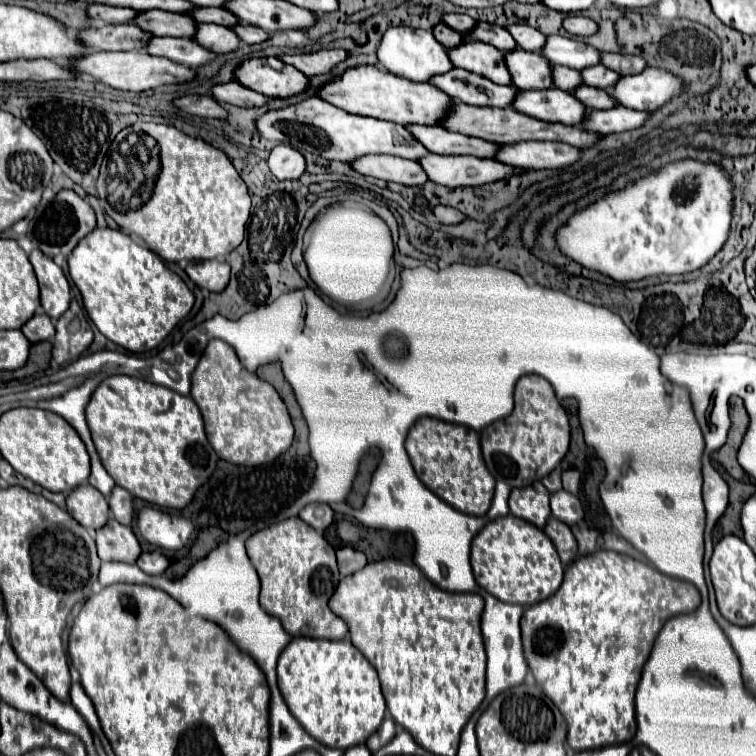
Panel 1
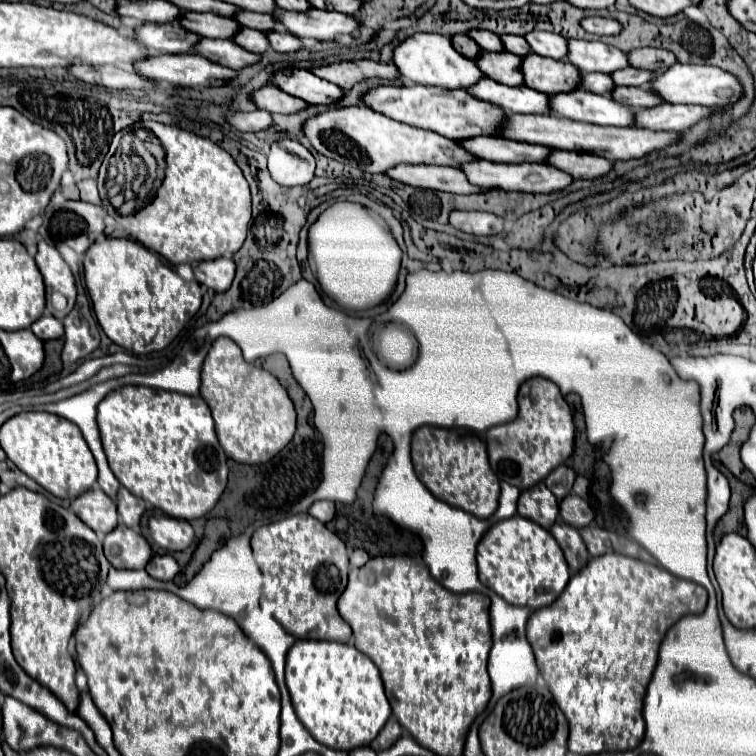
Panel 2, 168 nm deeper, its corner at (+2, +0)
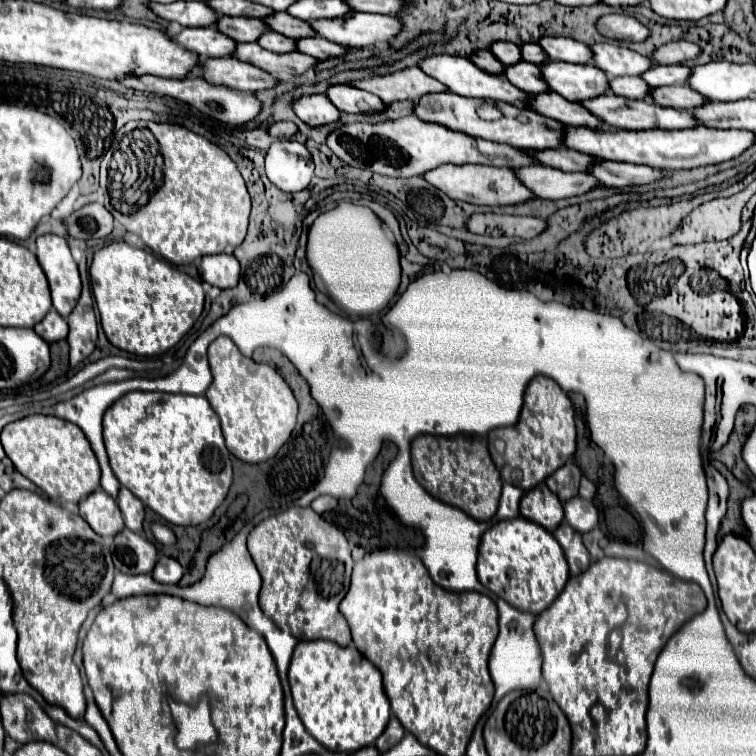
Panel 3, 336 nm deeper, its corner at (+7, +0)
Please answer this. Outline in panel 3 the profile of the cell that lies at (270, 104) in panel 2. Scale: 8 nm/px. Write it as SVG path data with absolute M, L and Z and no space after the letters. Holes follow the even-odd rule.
M326 95L300 97L298 101L294 101L294 113L310 127L336 123L342 115L342 111L336 109Z

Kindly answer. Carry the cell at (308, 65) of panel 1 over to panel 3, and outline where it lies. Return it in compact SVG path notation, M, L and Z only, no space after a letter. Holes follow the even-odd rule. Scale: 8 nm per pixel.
M416 67L396 71L396 73L384 75L384 77L372 77L372 79L364 79L364 81L356 81L354 87L374 93L386 103L406 101L406 99L416 103L420 97L424 97L428 93L448 91L446 85L442 85L438 79L432 79L422 69L416 69Z

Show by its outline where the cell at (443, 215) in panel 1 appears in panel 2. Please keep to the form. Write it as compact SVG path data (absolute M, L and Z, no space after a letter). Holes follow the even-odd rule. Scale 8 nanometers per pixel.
M451 211L449 223L471 235L497 235L503 231L503 219L479 211Z

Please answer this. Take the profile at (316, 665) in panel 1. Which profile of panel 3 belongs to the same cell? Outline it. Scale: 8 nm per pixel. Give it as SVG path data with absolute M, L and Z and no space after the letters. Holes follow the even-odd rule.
M322 639L300 641L294 649L288 681L304 727L330 751L354 753L374 745L388 725L390 703L382 685L382 675L356 647L338 647Z

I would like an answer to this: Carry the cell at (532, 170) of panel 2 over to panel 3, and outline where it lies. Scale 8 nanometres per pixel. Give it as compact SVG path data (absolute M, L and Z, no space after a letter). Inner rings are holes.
M546 165L516 171L522 183L526 183L526 187L530 187L540 199L566 199L602 187L592 173L566 173Z

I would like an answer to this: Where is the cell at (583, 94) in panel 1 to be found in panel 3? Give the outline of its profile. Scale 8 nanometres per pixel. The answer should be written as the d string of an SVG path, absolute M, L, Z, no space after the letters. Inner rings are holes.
M670 85L670 87L658 87L654 89L652 99L656 103L664 103L664 107L686 107L686 109L696 109L704 103L708 103L708 97L700 95L688 85Z

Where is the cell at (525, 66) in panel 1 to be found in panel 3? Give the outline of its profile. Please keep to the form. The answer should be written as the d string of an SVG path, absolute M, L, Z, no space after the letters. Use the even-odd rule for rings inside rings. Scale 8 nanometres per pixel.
M546 61L542 65L542 75L550 91L570 101L586 101L610 91L606 73L594 65Z

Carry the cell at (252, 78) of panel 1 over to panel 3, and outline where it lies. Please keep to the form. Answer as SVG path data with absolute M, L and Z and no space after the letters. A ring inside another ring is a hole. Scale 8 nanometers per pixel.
M334 85L328 89L326 97L344 113L356 113L356 115L372 115L384 111L388 105L362 89L356 89L352 85Z

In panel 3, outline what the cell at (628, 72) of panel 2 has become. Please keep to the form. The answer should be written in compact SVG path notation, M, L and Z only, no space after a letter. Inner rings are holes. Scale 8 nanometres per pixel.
M654 65L642 79L646 83L652 83L652 87L662 87L662 85L686 85L692 75L692 67L688 65Z

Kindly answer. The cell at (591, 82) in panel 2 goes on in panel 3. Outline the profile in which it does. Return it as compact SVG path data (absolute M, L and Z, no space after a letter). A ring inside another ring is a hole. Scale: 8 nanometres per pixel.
M616 77L610 79L610 87L614 87L614 93L628 99L650 99L652 93L652 87L642 77Z

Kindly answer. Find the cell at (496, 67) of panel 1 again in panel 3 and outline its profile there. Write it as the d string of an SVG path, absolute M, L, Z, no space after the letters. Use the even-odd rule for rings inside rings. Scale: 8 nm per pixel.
M518 63L516 67L506 67L506 79L510 79L510 83L514 83L518 89L522 91L530 91L532 95L538 95L538 93L544 93L544 91L550 91L546 87L546 81L542 79L542 71L538 65L534 63Z

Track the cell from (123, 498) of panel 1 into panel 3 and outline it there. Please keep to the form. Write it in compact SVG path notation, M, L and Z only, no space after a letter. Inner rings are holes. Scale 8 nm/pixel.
M126 487L120 489L118 493L118 507L124 515L124 523L128 529L132 529L134 533L142 533L142 523L144 523L144 505L136 499L136 495L132 495Z

